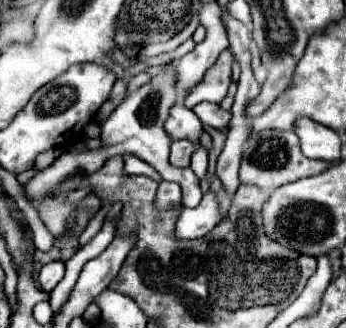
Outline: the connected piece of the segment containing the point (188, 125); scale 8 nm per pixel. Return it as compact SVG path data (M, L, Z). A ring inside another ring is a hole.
M180 101L172 107L172 113L168 115L166 121L166 133L172 139L190 139L195 143L199 143L200 135L202 135L202 123L194 117L194 113L184 107Z

